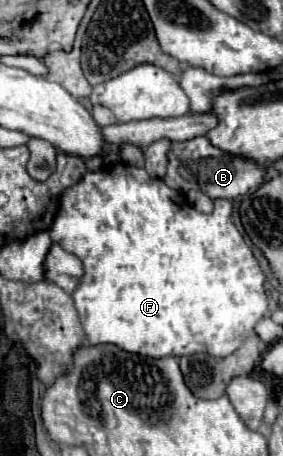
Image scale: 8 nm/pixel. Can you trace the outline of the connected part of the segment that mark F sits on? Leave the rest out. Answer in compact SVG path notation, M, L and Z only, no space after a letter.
M129 164L87 172L83 182L67 188L49 236L83 262L85 272L75 288L73 302L87 342L91 346L113 344L125 352L149 358L179 358L201 352L209 356L233 354L267 312L267 294L263 288L265 276L235 228L231 210L229 200L215 200L215 210L201 214L185 202L181 192L171 190L163 180L153 180L143 168Z

